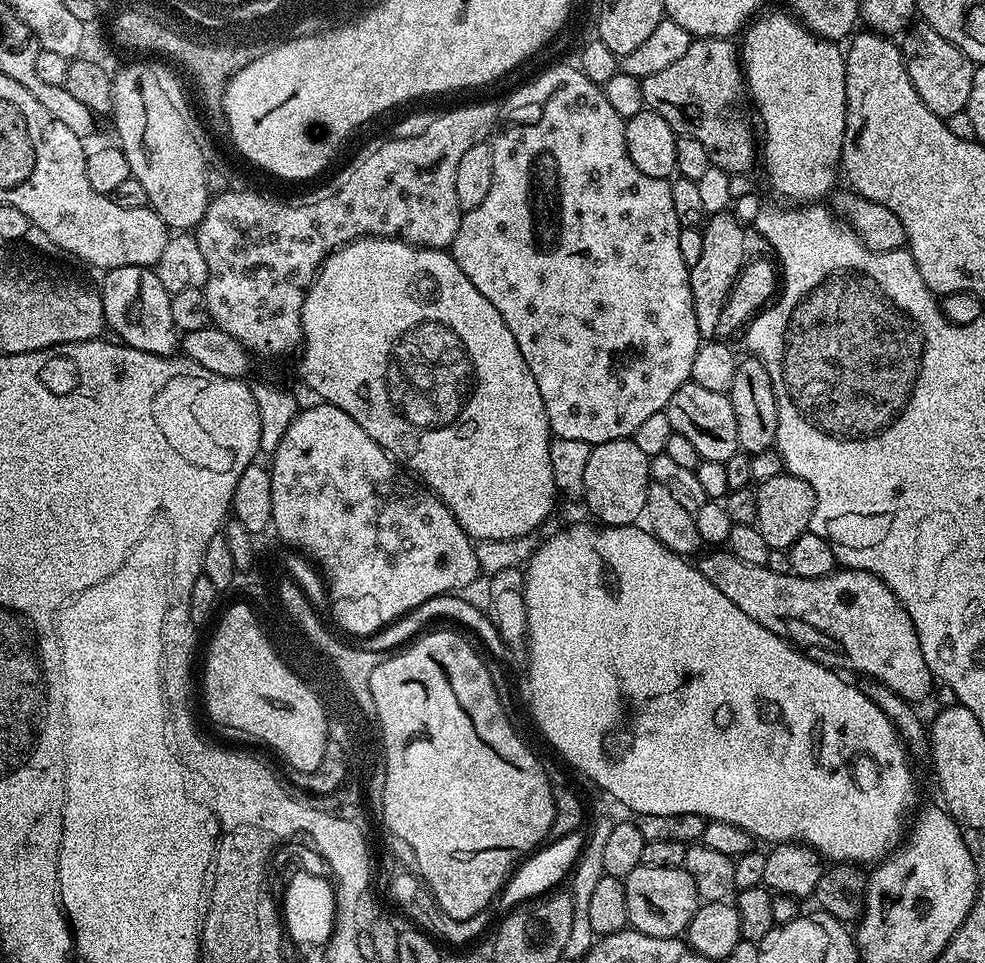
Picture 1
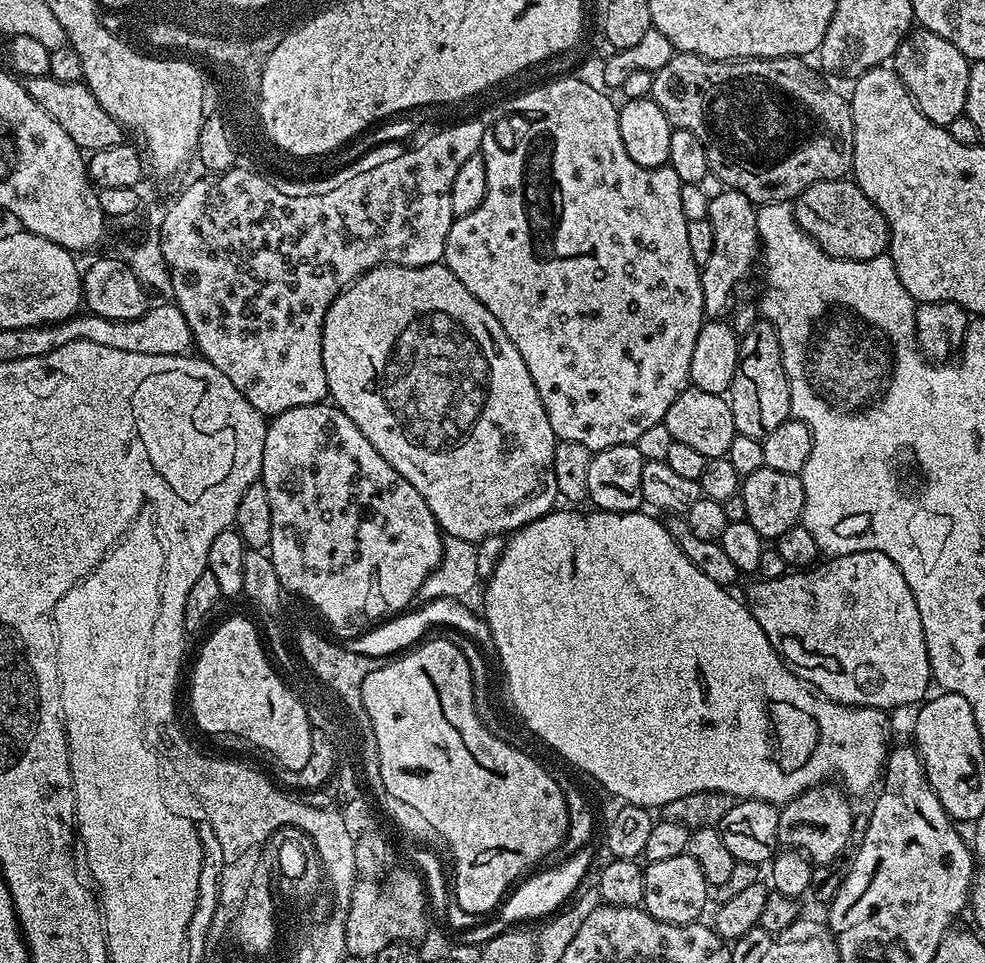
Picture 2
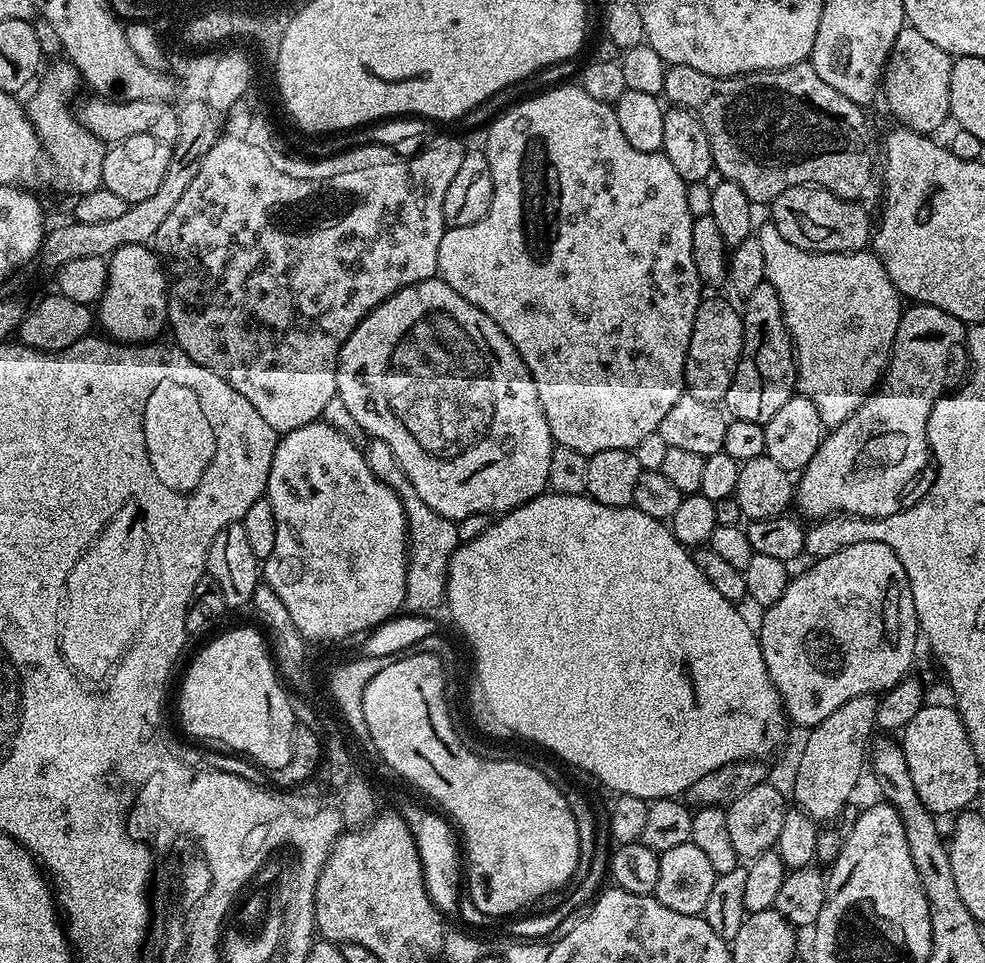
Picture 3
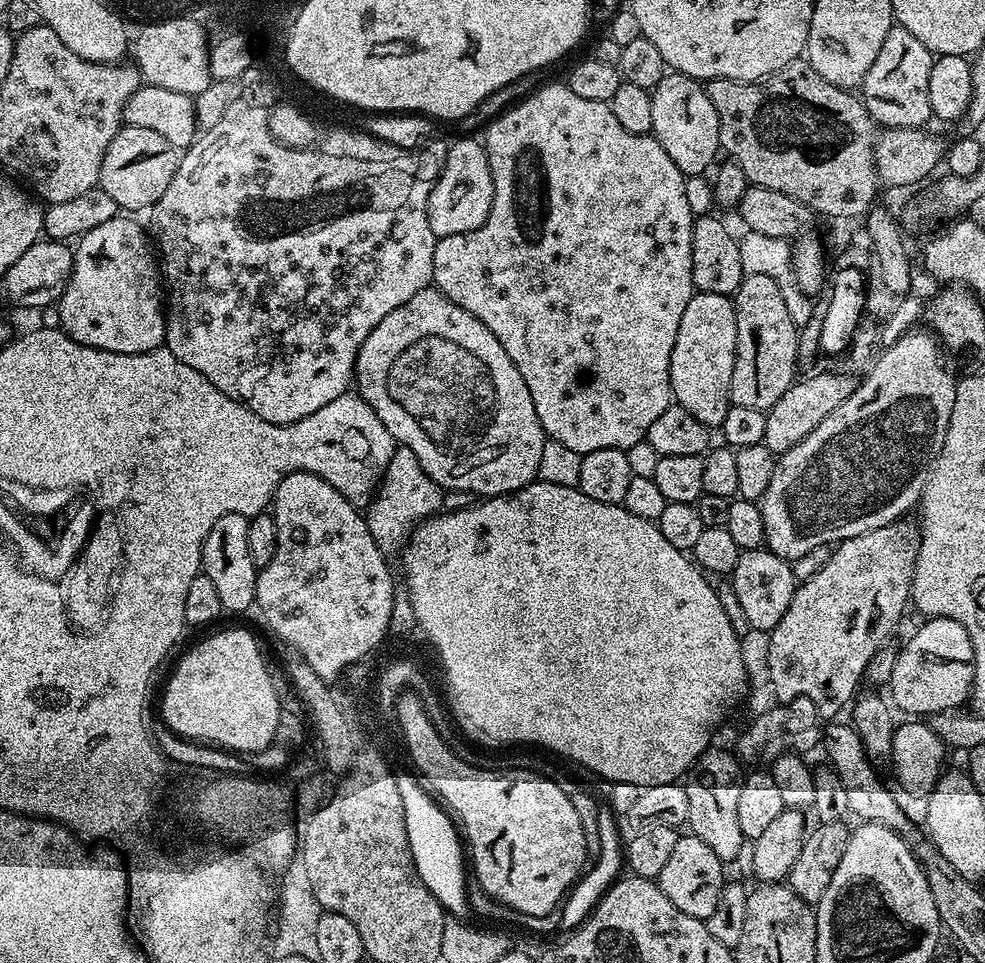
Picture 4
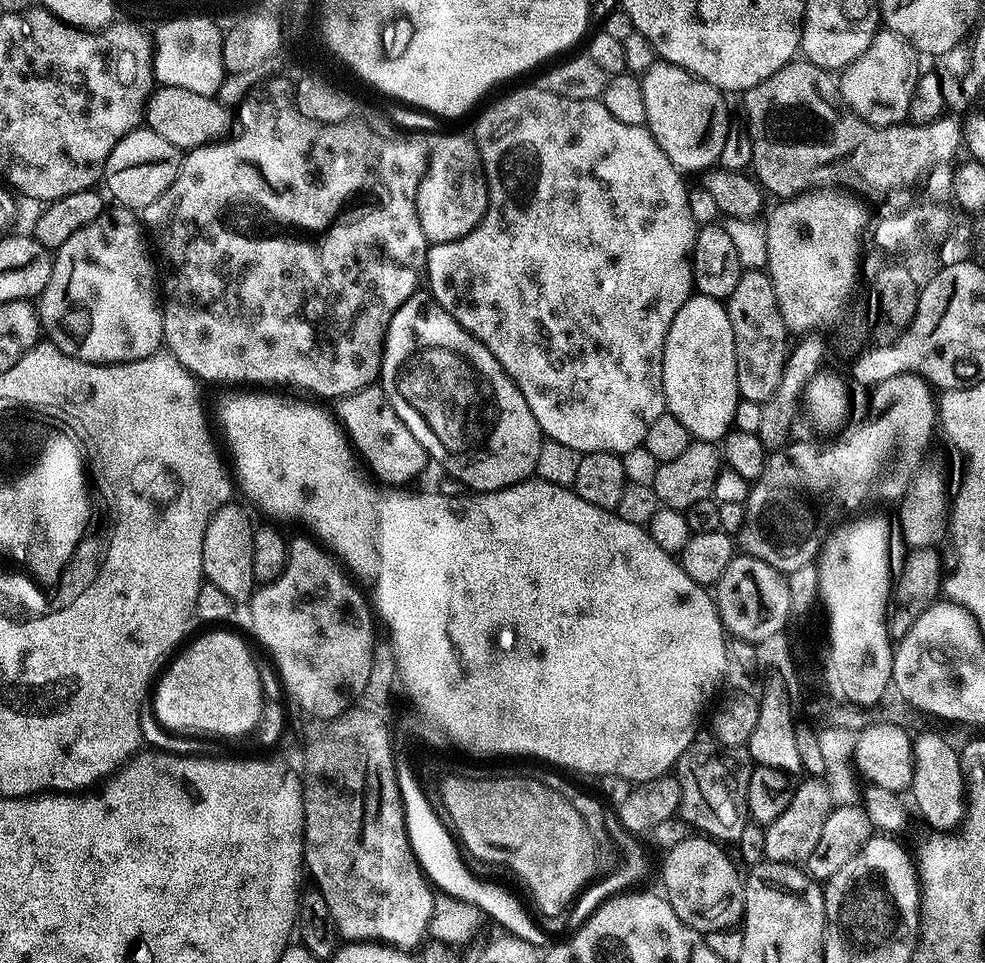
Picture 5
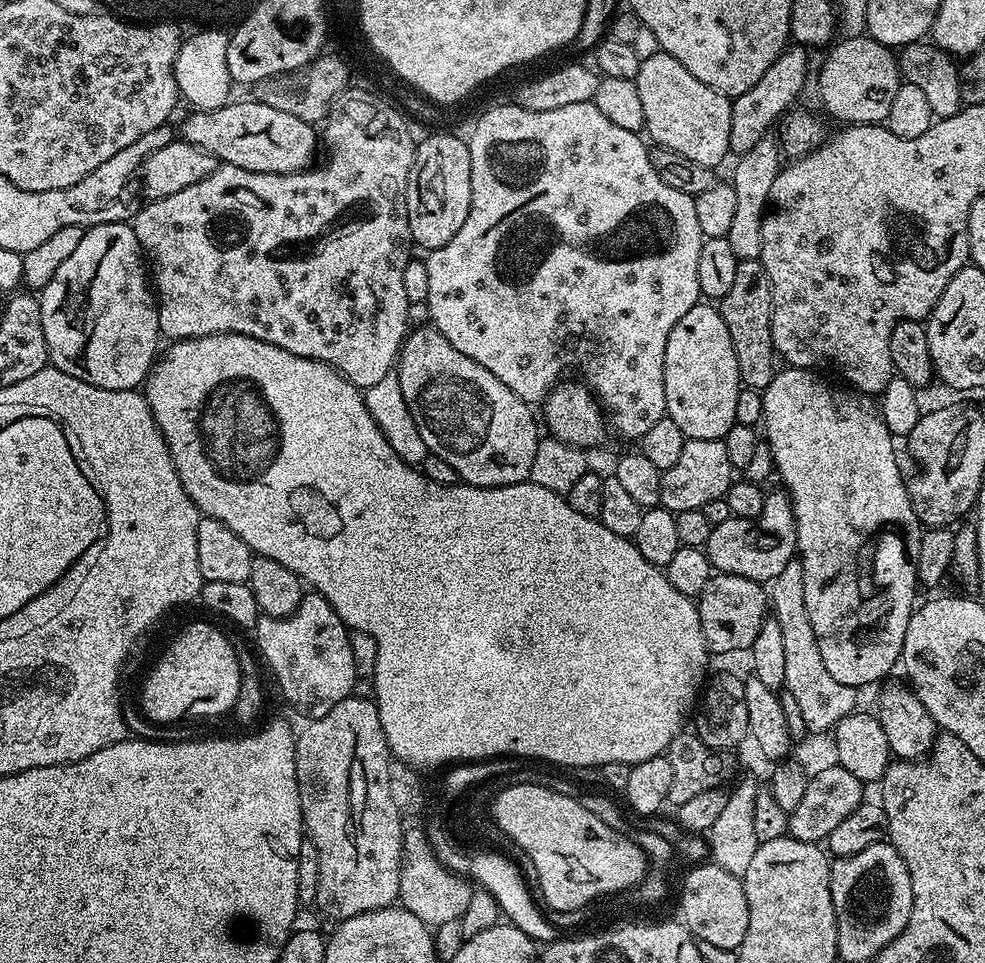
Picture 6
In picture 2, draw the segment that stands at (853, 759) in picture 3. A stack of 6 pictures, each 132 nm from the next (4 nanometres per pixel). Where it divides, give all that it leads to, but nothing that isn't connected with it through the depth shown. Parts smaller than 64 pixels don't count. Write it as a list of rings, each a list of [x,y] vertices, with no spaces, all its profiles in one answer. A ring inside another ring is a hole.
[[[825,782],[816,788],[808,788],[798,798],[779,809],[778,838],[785,849],[801,856],[807,856],[813,865],[832,864],[840,856],[840,851],[848,844],[852,836],[852,808],[848,805],[849,797],[835,783]]]

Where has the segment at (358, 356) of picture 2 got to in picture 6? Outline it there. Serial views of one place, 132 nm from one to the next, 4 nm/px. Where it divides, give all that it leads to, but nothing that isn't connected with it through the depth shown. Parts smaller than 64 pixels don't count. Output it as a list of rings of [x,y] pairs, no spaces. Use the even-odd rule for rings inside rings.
[[[416,326],[404,338],[394,375],[402,386],[402,396],[412,411],[418,434],[426,442],[429,453],[446,458],[450,466],[460,475],[461,481],[473,488],[502,488],[506,484],[523,484],[530,477],[530,466],[534,466],[534,450],[538,450],[541,437],[536,433],[533,409],[514,394],[486,366],[478,366],[474,358],[466,358],[462,350],[454,350],[446,338],[431,326]]]

